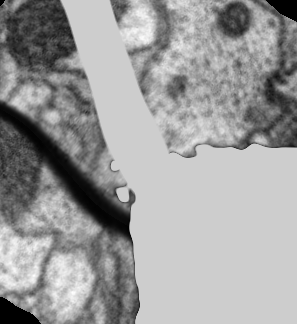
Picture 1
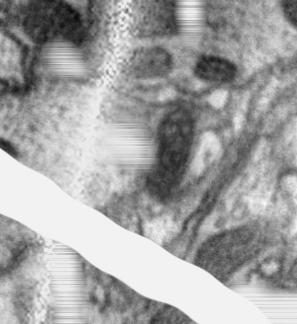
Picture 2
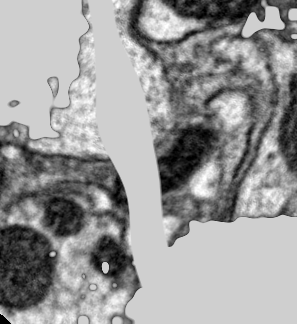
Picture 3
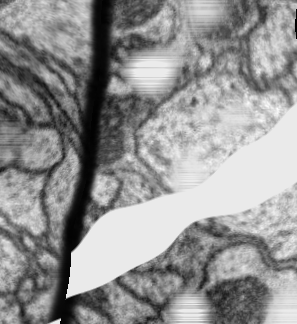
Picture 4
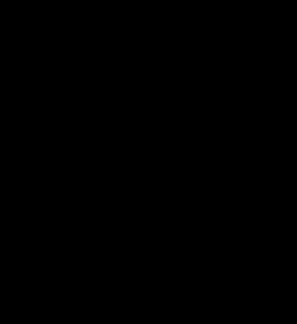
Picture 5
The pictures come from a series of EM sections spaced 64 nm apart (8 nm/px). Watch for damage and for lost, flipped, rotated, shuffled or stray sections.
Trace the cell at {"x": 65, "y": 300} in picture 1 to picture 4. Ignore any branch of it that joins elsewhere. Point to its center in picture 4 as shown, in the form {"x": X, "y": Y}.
{"x": 42, "y": 151}

